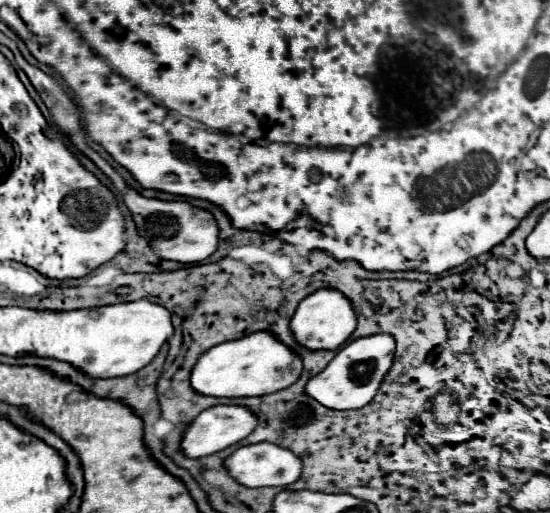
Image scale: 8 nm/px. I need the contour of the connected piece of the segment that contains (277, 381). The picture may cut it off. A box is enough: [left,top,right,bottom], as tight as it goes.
[190,332,302,398]

